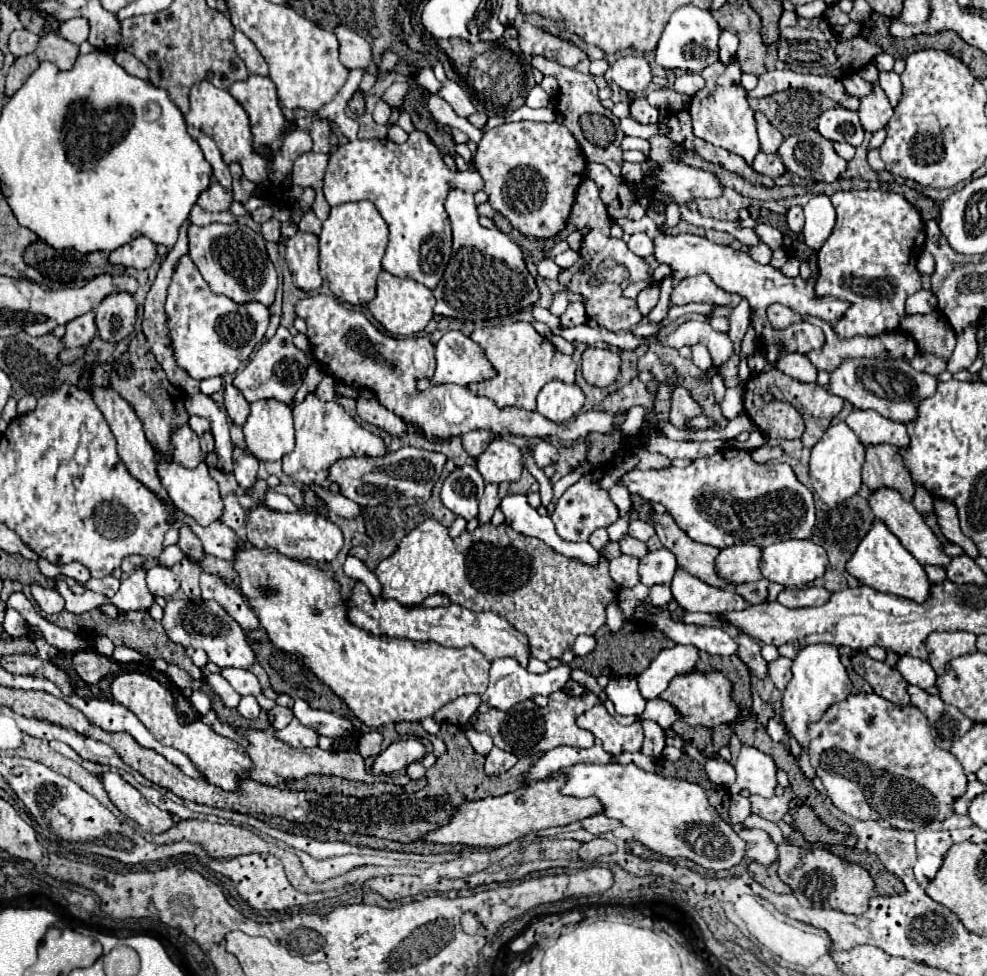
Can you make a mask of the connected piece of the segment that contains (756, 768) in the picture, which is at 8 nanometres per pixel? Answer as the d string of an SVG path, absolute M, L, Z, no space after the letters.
M742 747L738 761L734 765L736 769L736 783L730 787L730 791L736 795L742 789L748 789L750 793L756 793L760 797L774 797L774 789L778 785L776 781L776 763L772 757L760 753L756 747Z

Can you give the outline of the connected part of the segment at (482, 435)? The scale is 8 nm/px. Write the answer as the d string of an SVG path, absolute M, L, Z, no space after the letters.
M470 431L470 433L462 435L462 443L464 443L464 449L470 453L470 457L478 459L478 455L490 443L490 433L488 431Z

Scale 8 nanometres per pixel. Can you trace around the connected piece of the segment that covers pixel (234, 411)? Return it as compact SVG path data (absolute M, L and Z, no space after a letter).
M226 385L226 391L224 391L224 409L226 409L228 417L236 425L244 425L248 415L250 415L250 403L244 399L244 395L234 385Z

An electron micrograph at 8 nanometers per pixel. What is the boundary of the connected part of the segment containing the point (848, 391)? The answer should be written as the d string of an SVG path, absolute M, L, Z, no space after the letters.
M848 359L840 363L830 373L828 391L850 401L858 409L874 409L882 417L888 417L892 421L908 423L916 417L916 405L932 397L936 391L938 379L928 373L920 373L912 369L912 365L904 359L900 361L880 361L880 359Z

